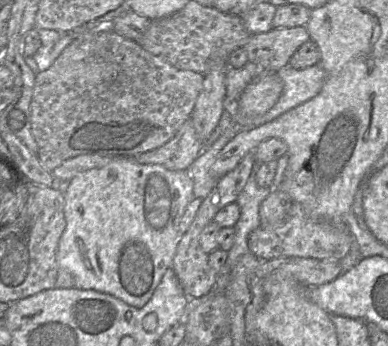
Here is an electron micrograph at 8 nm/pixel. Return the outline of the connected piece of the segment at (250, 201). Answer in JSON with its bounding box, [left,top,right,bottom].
[224,161,273,271]

